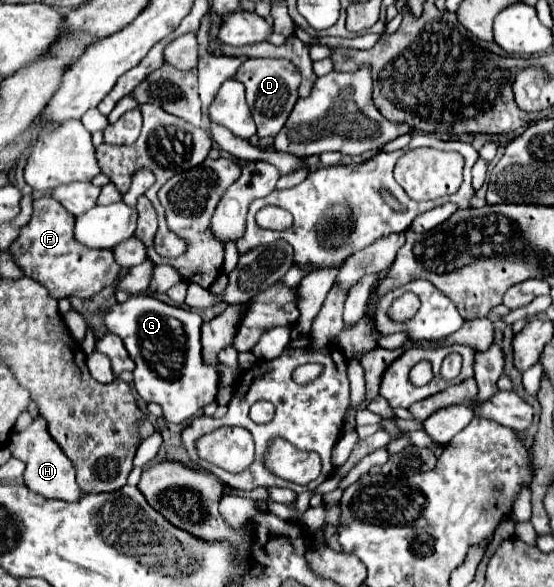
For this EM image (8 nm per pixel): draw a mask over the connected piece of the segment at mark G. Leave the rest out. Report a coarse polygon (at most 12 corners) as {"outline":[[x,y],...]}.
{"outline":[[151,295],[105,309],[135,387],[185,423],[217,397],[201,317]]}

